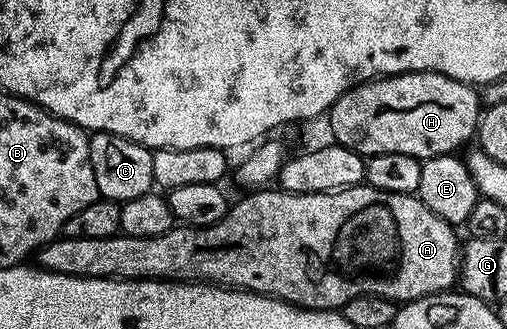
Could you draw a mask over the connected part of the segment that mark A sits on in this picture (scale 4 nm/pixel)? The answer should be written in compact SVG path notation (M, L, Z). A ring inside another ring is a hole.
M267 186L261 190L250 190L243 200L234 200L229 210L216 222L207 228L187 228L175 226L163 236L156 238L136 238L119 234L112 238L55 238L50 243L38 249L36 253L37 267L46 268L56 274L83 276L84 278L104 278L105 280L172 280L175 282L209 282L215 286L229 286L235 290L258 292L262 296L272 296L275 300L287 300L297 308L315 308L316 310L341 310L352 298L361 296L379 296L395 302L405 302L431 296L437 292L449 292L460 280L460 240L455 225L444 222L432 210L424 206L417 195L404 192L385 192L379 188L359 186L356 188L341 188L338 192L321 192L320 194L296 194L283 192Z

